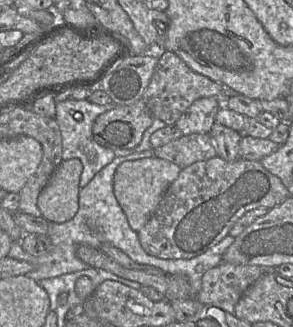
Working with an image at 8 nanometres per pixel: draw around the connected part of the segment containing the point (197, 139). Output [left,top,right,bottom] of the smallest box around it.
[153,133,217,169]

